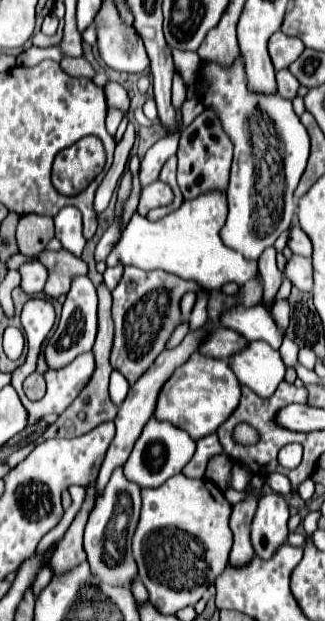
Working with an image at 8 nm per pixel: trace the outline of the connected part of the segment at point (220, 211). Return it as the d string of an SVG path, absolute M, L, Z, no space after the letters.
M203 194L201 198L185 200L173 214L151 222L139 214L133 214L131 222L127 224L119 244L115 246L106 259L107 267L117 264L137 266L141 270L163 270L175 274L185 280L193 280L199 286L221 288L227 282L235 282L243 286L257 274L257 262L249 262L241 258L237 250L227 248L219 236L227 218L227 196L217 194Z

